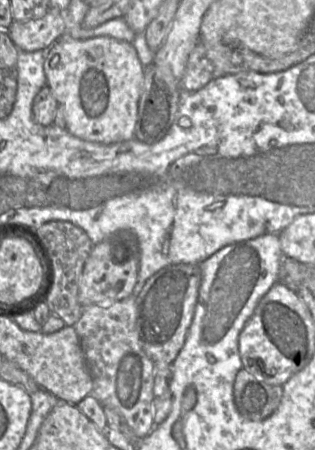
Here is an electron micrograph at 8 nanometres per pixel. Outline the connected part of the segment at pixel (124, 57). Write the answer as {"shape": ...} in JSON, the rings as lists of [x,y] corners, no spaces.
{"shape":[[[108,36],[91,39],[63,37],[45,52],[44,72],[47,86],[59,106],[63,107],[67,130],[74,136],[90,142],[111,144],[134,138],[144,69],[132,43]]]}

